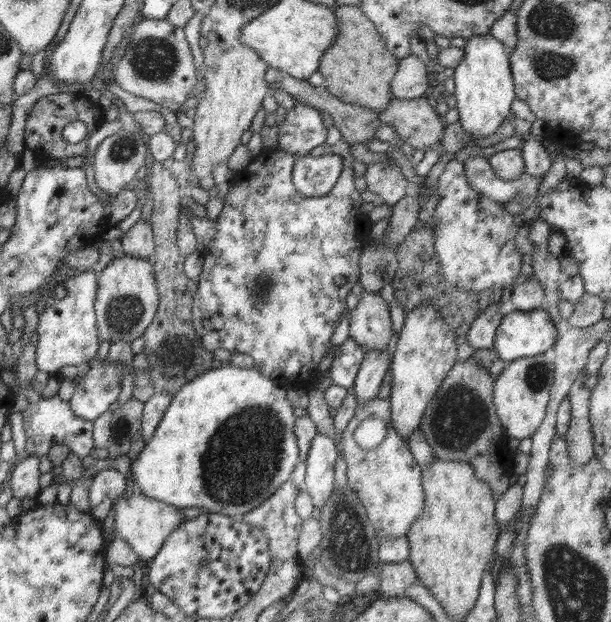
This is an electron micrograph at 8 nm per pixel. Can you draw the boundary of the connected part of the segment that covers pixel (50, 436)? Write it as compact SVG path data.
M58 395L43 398L36 404L30 404L22 413L26 436L26 452L30 456L41 458L48 455L54 445L66 445L80 460L84 460L94 448L93 421L78 417L69 406L69 402Z

